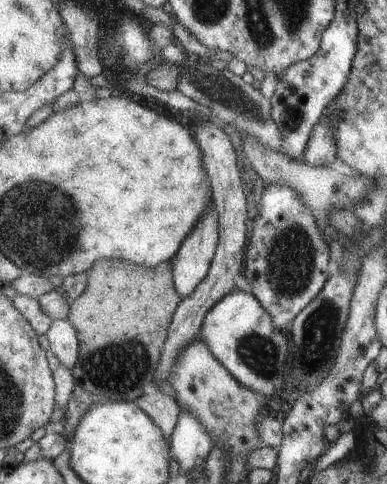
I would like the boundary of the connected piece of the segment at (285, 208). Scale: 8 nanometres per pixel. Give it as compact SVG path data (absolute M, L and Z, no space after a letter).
M270 183L263 192L258 193L259 206L252 236L246 247L244 274L252 286L252 292L271 313L277 330L281 331L323 290L334 271L335 264L331 259L330 246L324 237L325 232L317 224L311 209L292 188L279 183Z

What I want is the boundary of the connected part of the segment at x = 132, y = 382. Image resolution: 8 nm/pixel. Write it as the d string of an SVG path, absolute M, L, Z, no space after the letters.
M103 258L95 264L87 290L71 301L68 319L77 329L79 362L74 366L76 384L106 401L136 401L153 386L155 370L162 362L169 326L184 298L174 283L174 265L165 261L155 268L137 266L128 260Z

